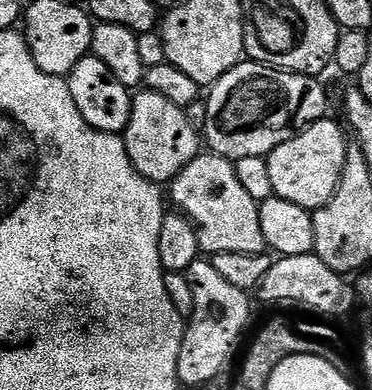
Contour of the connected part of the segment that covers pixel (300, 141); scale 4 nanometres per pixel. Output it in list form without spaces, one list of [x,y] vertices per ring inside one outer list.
[[[334,117],[322,118],[307,126],[293,140],[285,140],[266,157],[269,164],[269,176],[273,179],[274,197],[289,200],[289,204],[297,204],[309,211],[321,209],[337,192],[337,184],[341,180],[341,172],[345,168],[348,135],[344,127],[333,120]]]

